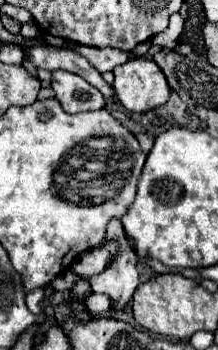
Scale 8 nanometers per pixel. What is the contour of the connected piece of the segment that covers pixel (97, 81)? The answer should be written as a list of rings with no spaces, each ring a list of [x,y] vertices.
[[[49,46],[49,48],[31,48],[29,50],[29,60],[35,68],[45,68],[45,70],[51,70],[51,72],[61,68],[61,70],[79,74],[81,78],[91,82],[95,88],[99,88],[105,98],[111,98],[115,94],[113,88],[105,84],[101,74],[83,56],[79,56],[71,48],[53,48],[53,46]]]

